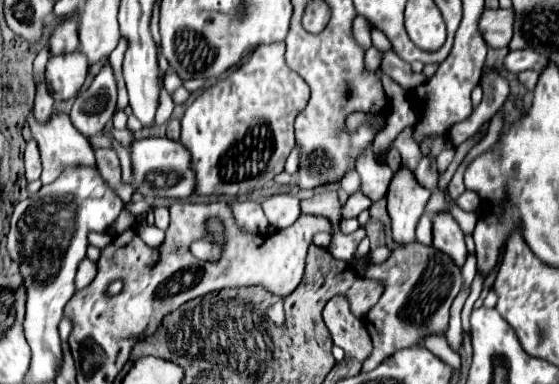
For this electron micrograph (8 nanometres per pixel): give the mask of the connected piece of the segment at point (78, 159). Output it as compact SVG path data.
M31 115L29 125L41 151L43 183L55 181L67 165L95 165L89 141L71 125L69 115L51 115L47 125L39 125Z

